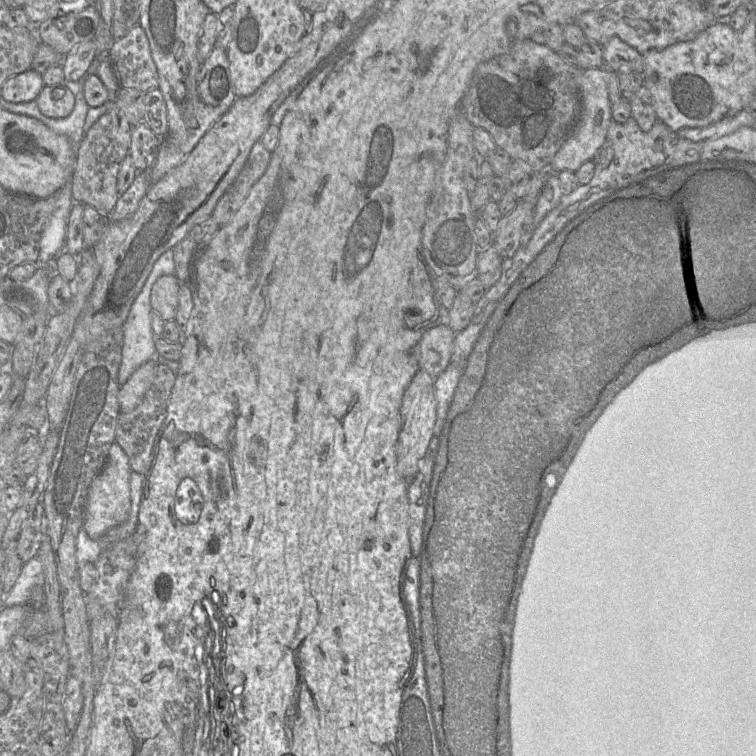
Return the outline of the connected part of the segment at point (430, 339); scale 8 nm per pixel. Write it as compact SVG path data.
M440 323L428 329L417 345L419 370L436 378L451 362L455 332Z

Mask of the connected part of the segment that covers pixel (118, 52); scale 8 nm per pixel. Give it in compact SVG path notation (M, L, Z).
M135 25L124 37L113 41L108 59L121 87L142 92L158 88L157 68L152 59L148 38L140 25Z

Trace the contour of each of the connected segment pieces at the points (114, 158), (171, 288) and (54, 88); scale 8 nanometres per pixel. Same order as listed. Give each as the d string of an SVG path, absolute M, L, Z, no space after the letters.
M112 107L84 134L76 152L76 164L71 177L74 202L90 205L99 213L108 216L120 196L117 191L117 176L122 161L128 155L133 126L118 107Z
M163 275L152 286L152 310L164 321L175 320L179 305L179 281L175 275Z
M63 83L42 88L36 102L41 113L50 118L65 118L73 110L75 95Z

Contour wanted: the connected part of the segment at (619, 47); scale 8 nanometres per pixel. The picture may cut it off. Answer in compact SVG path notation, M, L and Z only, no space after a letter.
M617 36L602 46L604 66L616 73L636 72L643 75L643 55Z

